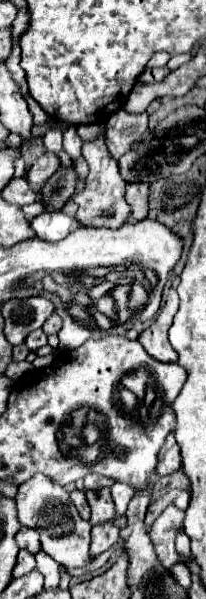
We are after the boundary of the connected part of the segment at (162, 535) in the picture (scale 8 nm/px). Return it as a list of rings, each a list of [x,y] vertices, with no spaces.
[[[173,504],[153,522],[149,536],[155,546],[155,554],[159,562],[165,568],[171,568],[173,564],[181,562],[175,550],[175,536],[181,532],[181,520],[185,518],[185,512],[175,508]]]

